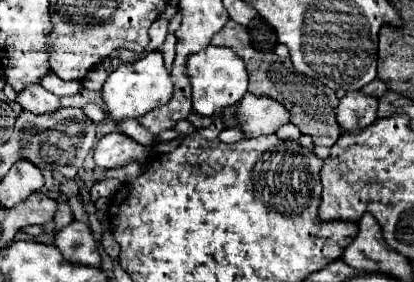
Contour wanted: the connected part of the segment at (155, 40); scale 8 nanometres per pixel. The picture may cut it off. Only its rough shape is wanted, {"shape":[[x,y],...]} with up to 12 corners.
{"shape":[[156,20],[150,28],[150,50],[166,40],[168,24]]}

